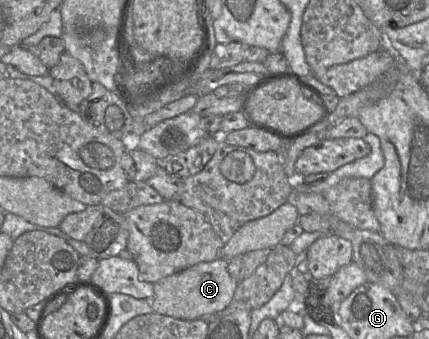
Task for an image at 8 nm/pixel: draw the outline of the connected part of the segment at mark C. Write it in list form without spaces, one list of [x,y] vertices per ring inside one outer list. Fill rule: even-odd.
[[[218,258],[199,262],[183,271],[154,283],[154,295],[150,301],[154,312],[181,320],[207,318],[223,311],[231,303],[238,282],[229,274],[228,260]]]

